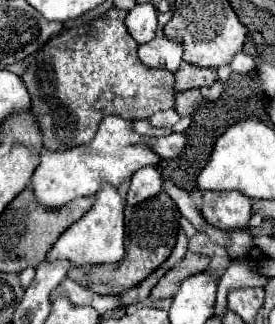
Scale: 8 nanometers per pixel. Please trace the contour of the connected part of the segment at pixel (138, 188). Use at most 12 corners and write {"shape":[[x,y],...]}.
{"shape":[[141,167],[131,177],[127,205],[155,197],[163,189],[157,167]]}

